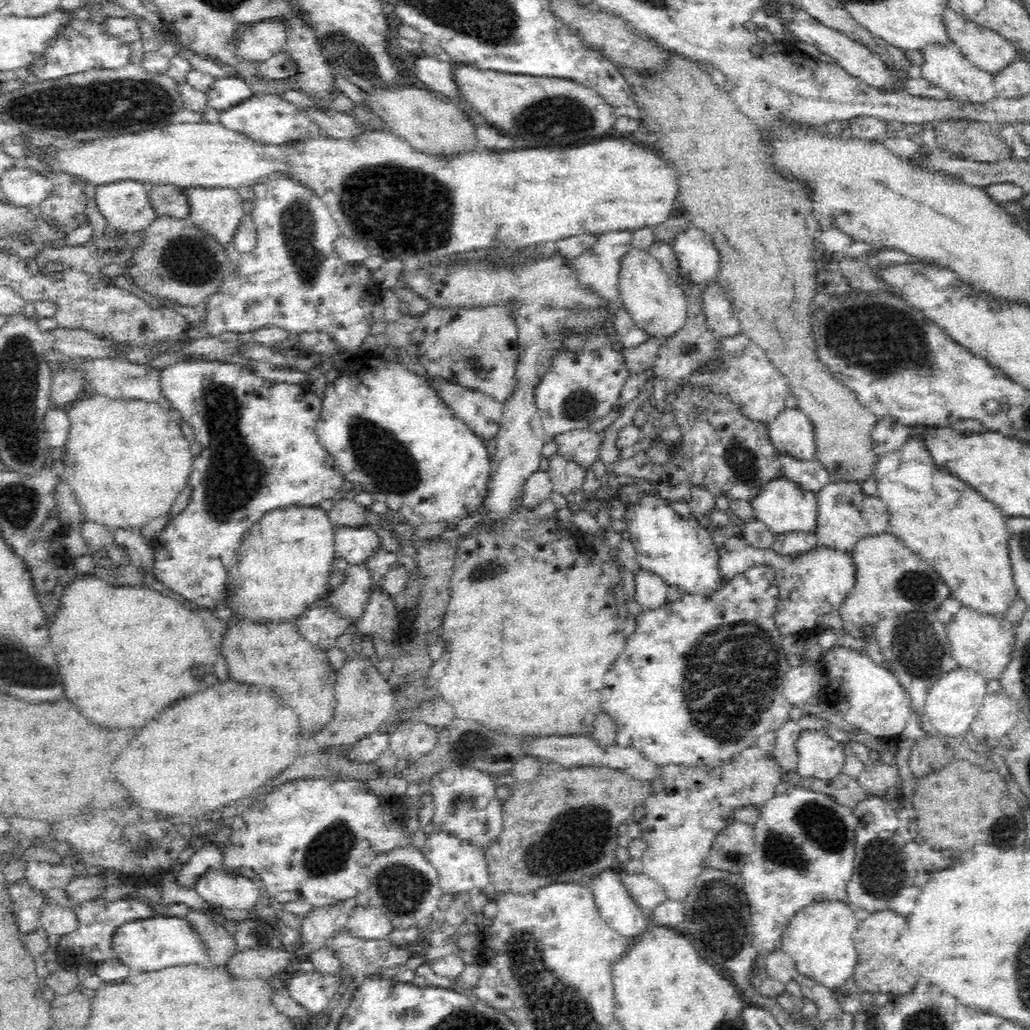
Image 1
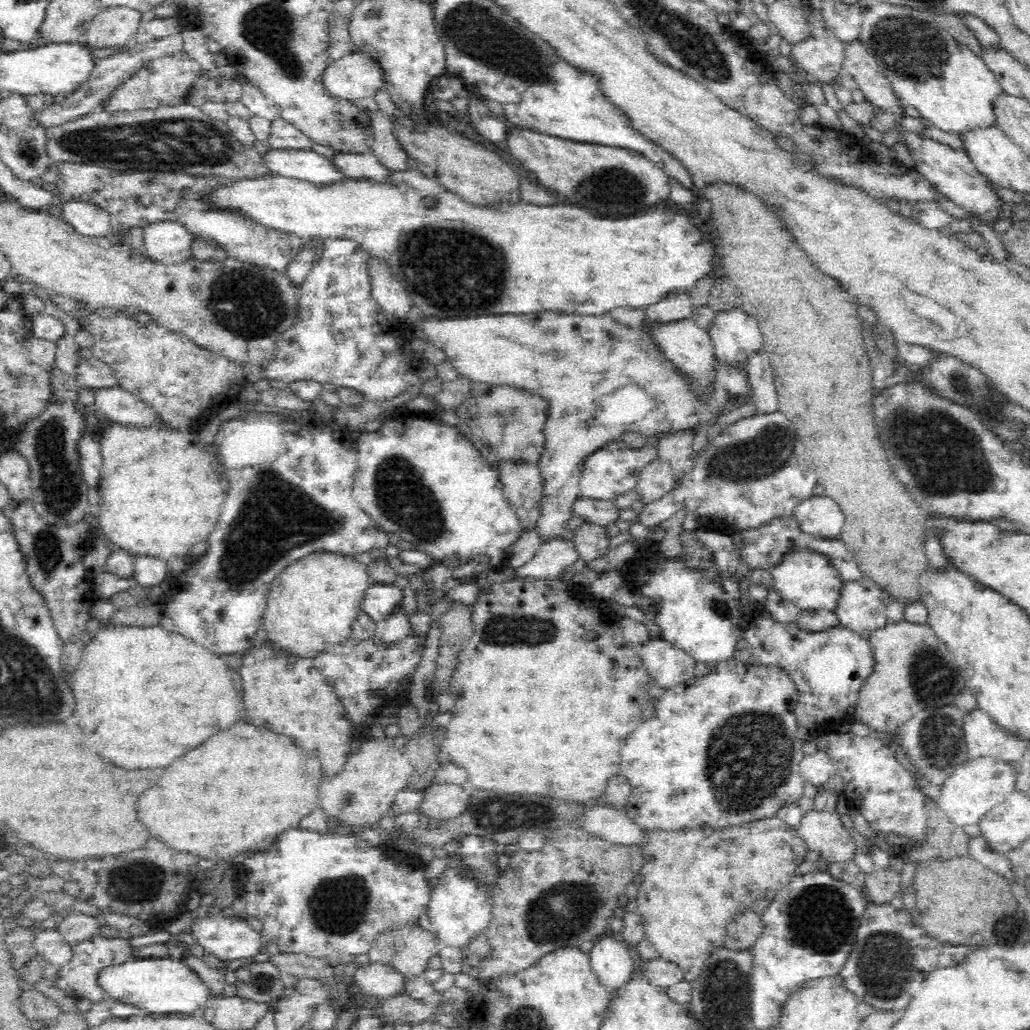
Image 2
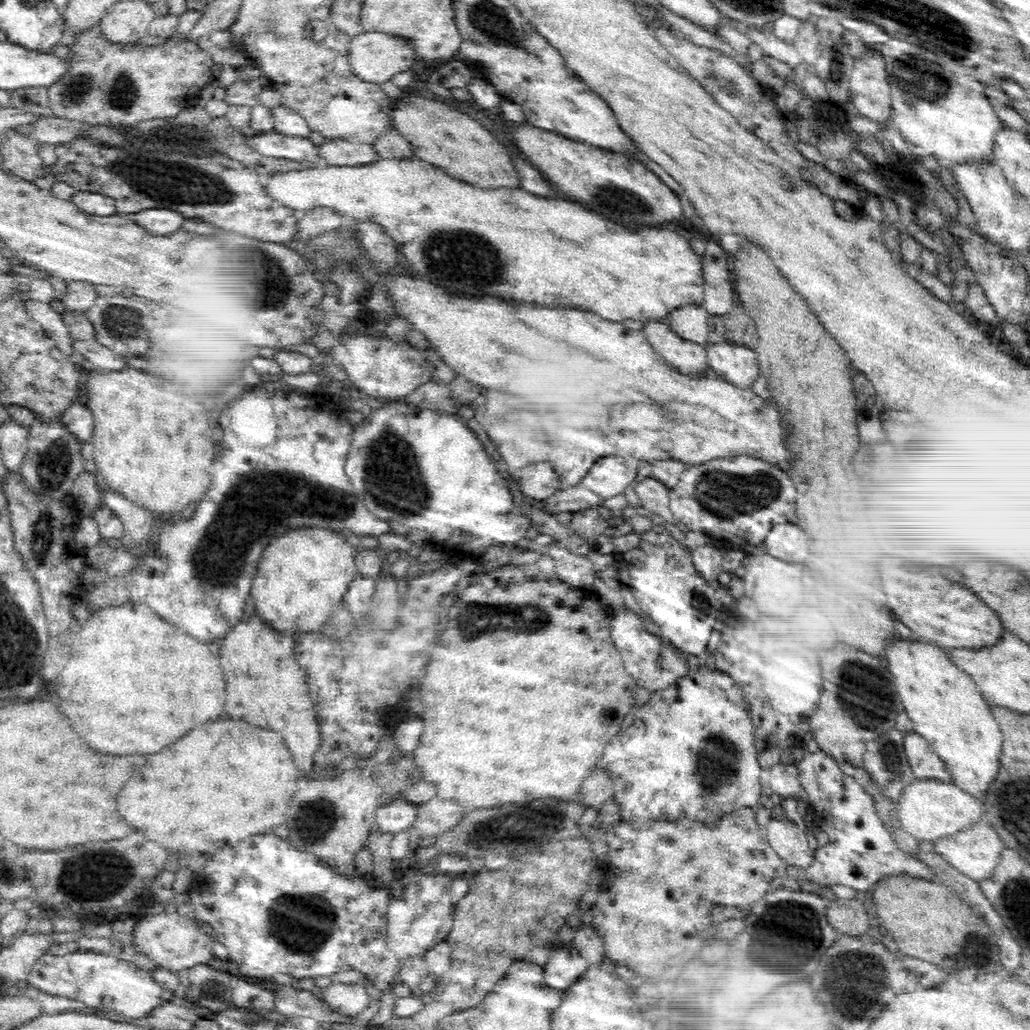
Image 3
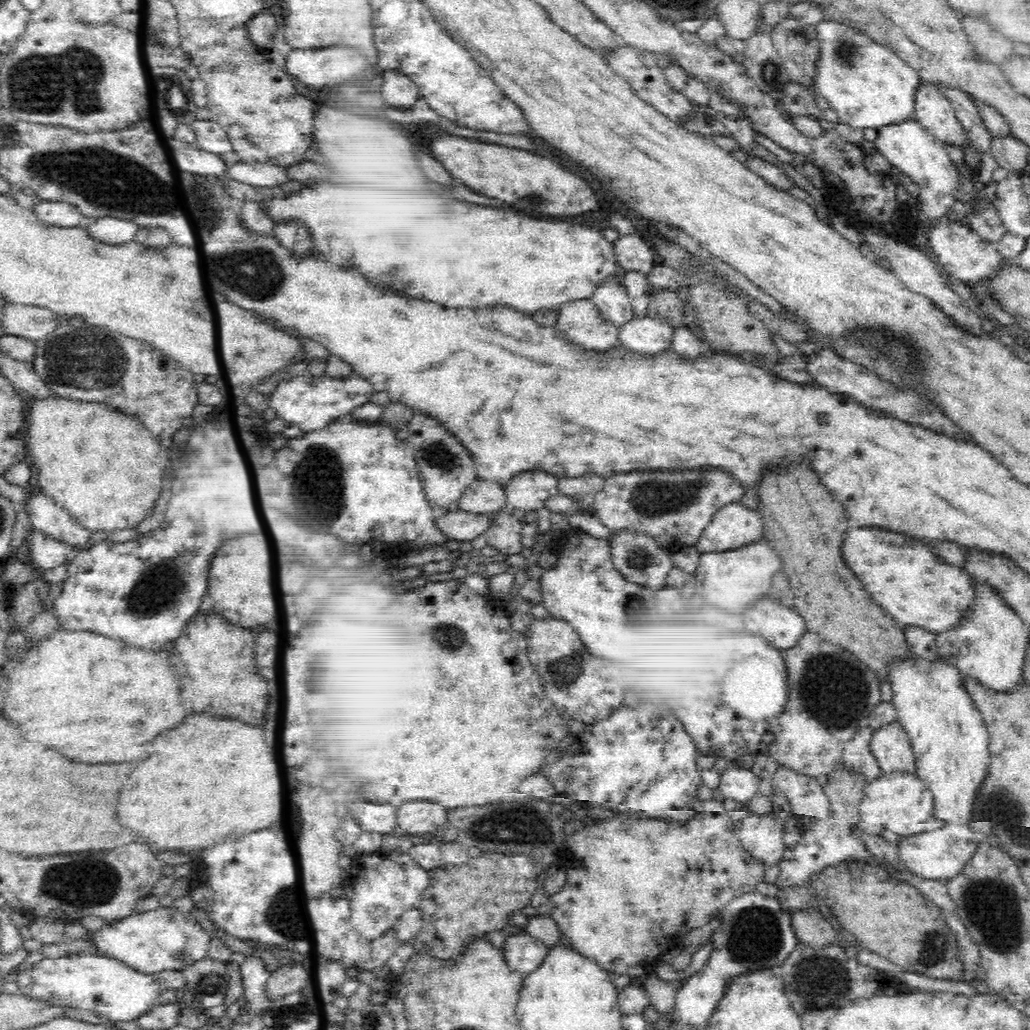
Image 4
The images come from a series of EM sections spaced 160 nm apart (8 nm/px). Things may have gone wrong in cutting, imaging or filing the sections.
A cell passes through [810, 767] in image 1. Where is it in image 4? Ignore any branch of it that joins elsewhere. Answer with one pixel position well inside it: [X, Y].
[762, 834]

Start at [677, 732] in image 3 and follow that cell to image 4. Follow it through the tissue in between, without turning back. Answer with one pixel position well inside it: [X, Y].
[639, 762]

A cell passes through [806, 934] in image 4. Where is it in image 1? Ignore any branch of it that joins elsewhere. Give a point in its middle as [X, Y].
[877, 778]

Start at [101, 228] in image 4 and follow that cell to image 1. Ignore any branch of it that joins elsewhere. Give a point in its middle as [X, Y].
[128, 208]

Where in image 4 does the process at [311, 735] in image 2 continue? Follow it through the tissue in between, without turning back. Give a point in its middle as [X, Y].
[216, 658]

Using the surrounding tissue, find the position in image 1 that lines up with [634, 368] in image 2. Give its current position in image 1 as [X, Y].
[585, 296]

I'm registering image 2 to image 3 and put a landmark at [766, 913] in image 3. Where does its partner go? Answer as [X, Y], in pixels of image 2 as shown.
[793, 897]

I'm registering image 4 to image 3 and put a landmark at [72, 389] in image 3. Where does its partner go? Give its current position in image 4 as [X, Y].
[24, 429]

